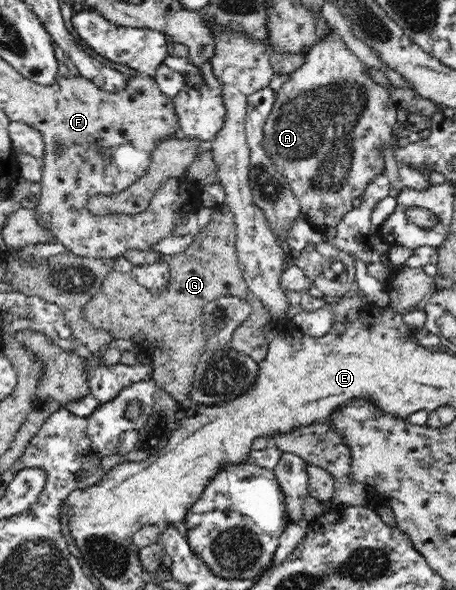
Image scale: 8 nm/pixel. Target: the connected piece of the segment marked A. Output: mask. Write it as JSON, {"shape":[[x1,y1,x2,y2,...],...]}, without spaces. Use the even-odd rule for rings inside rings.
{"shape":[[331,28,329,34,325,35,324,38,318,38,316,43,309,47,309,50,304,54,303,64,295,72,290,73,288,80,277,90,273,110,271,110,271,114,269,114,268,118,265,120,265,125,263,125,263,145,265,151,272,161,272,165,276,167,277,173,286,179,296,200,299,201,300,214,305,214,305,216,307,216,306,220,310,223,325,226,325,234,327,234,329,238,336,238,338,236,337,226,347,212,354,210,352,207,353,200,359,198,365,192,367,186,369,186,379,174,386,172,384,154,382,153,389,140,393,138,393,128,395,128,402,117,400,106,393,103,391,100,389,88,379,85,379,83,367,73,367,68,368,66,362,63,361,60,357,58,357,55,349,50,349,47,345,46,341,37]]}

